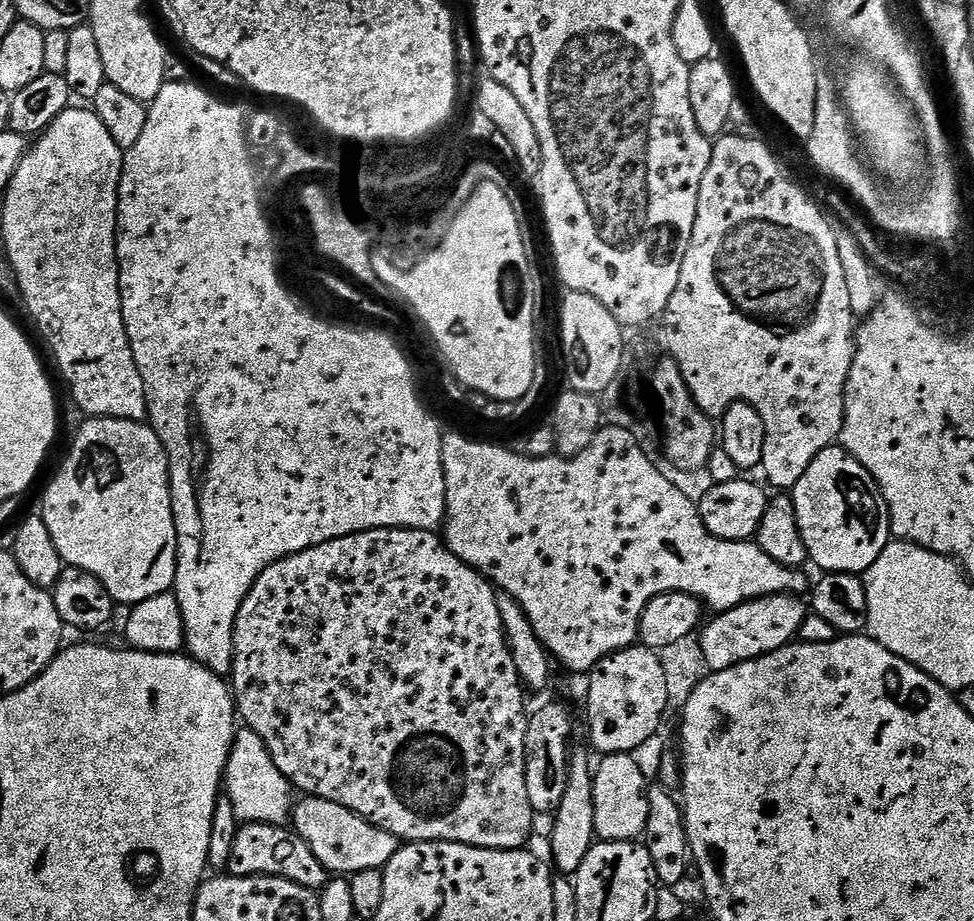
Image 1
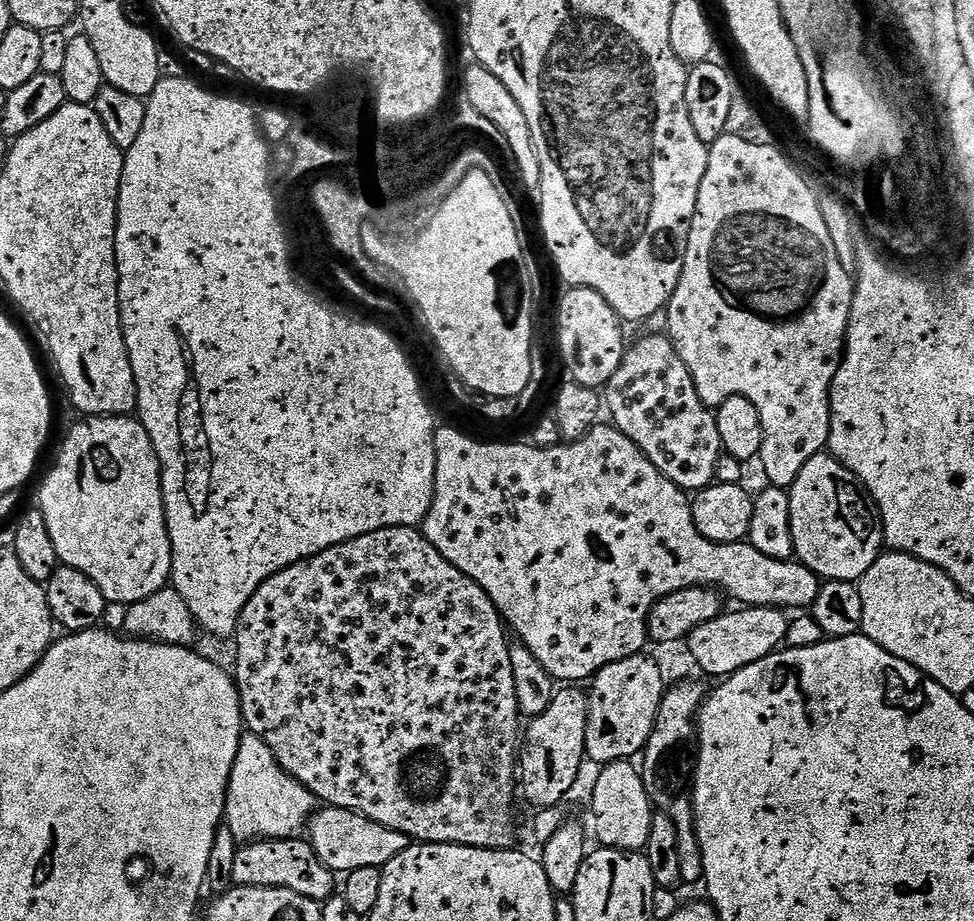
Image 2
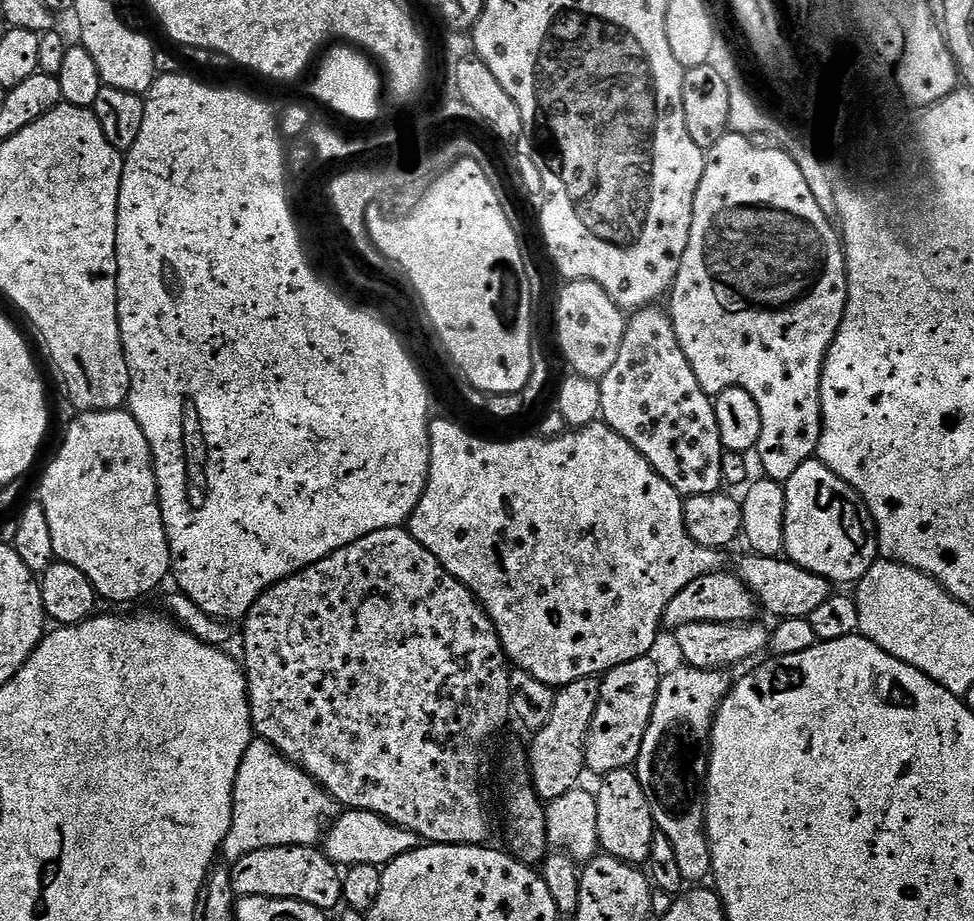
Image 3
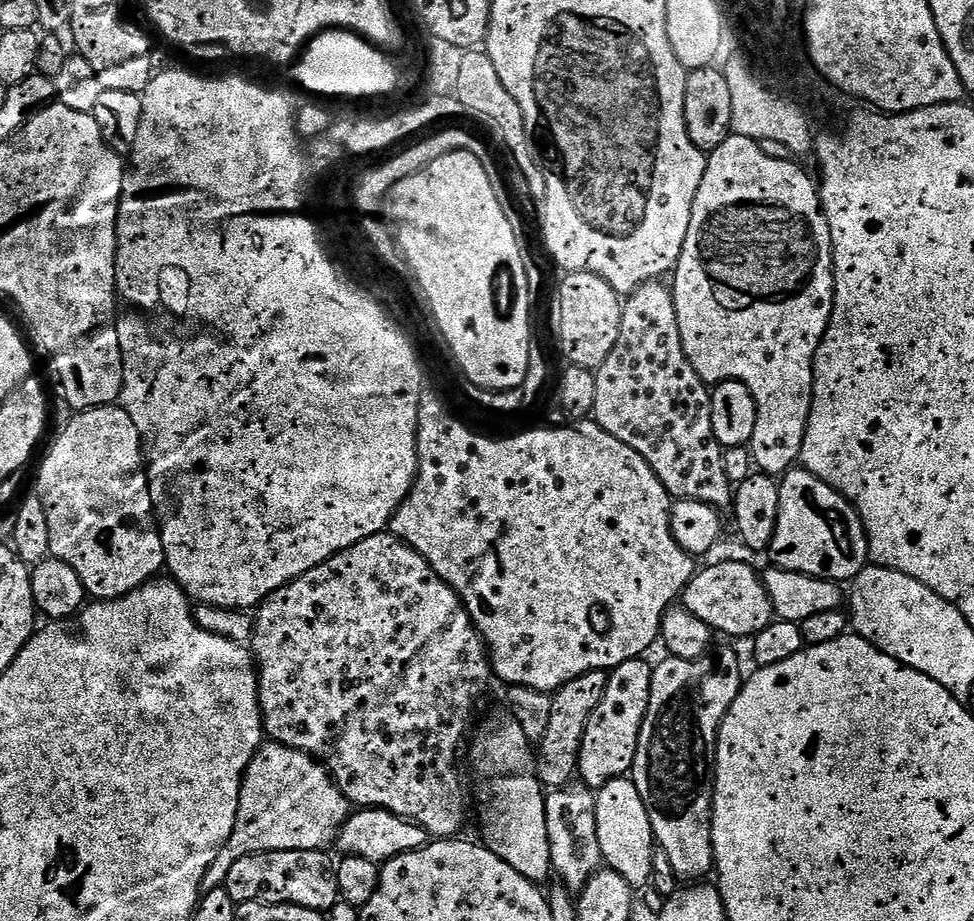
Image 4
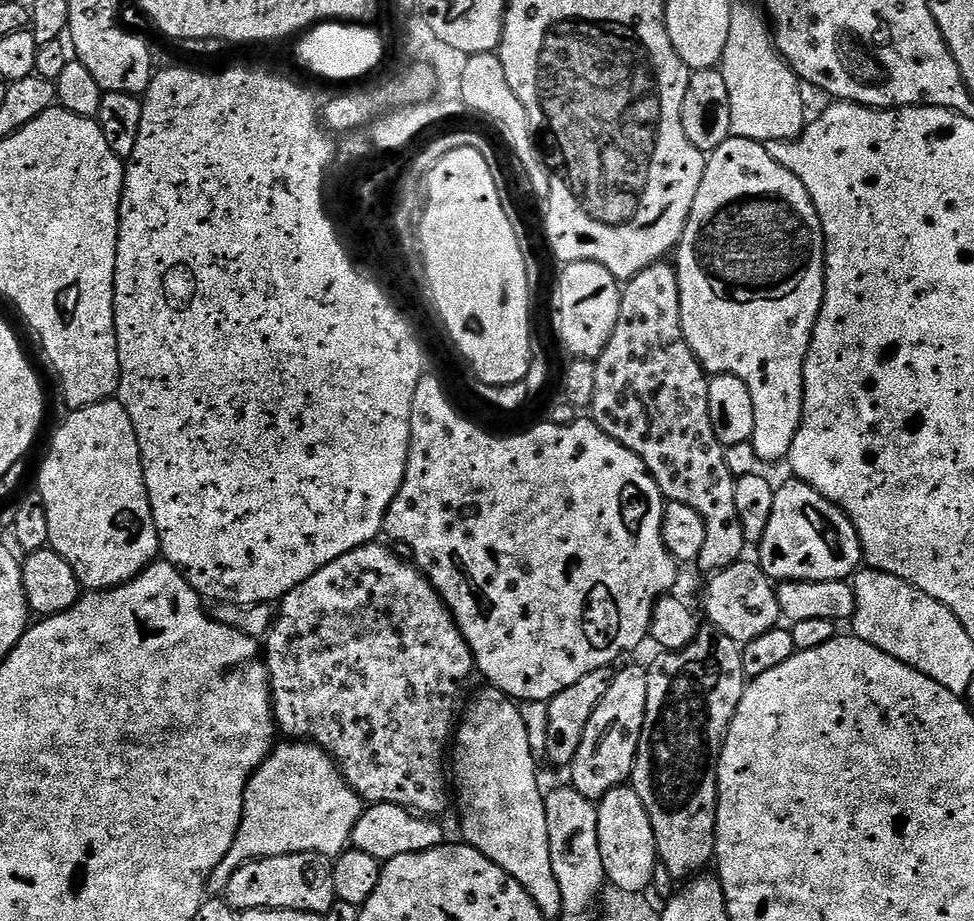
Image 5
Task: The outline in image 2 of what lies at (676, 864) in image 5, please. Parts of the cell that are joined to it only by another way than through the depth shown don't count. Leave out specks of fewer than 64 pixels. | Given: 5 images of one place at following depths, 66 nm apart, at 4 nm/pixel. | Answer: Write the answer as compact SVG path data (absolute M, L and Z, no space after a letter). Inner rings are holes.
M684 680L673 688L671 685L664 693L654 730L642 753L642 775L644 784L648 787L648 796L653 805L668 816L678 829L680 872L685 885L699 885L703 881L705 870L701 847L696 841L696 811L692 805L691 786L694 779L694 745L698 740L696 721L705 695L706 688L696 680Z

